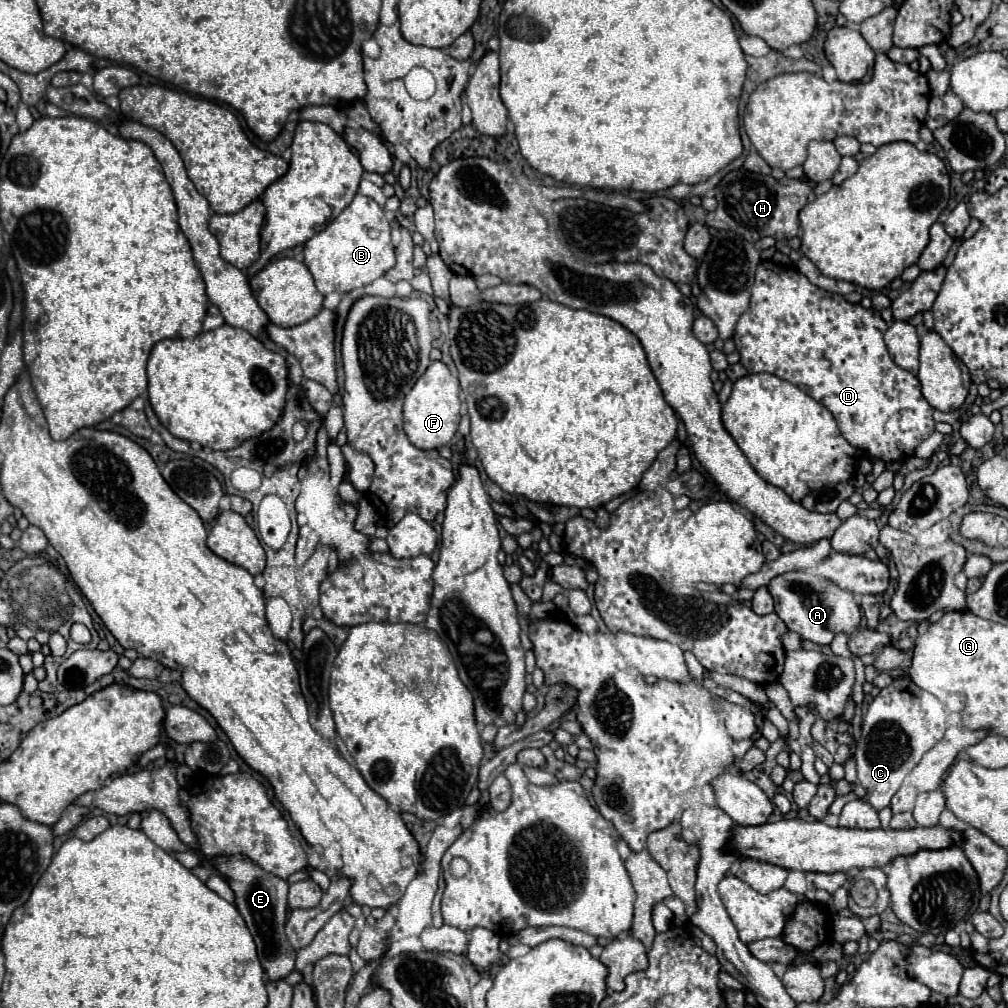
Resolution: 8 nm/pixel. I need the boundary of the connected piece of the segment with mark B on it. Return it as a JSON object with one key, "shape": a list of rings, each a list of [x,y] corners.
{"shape":[[[360,193],[324,231],[304,243],[304,265],[310,269],[316,281],[316,289],[322,295],[332,291],[348,293],[352,289],[366,287],[392,269],[394,263],[390,223],[378,203]]]}

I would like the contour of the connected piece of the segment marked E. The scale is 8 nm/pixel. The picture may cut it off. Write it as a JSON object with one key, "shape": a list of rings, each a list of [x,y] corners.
{"shape":[[[216,857],[216,859],[212,859],[212,865],[216,865],[216,869],[228,877],[230,887],[236,893],[236,907],[242,913],[242,917],[256,941],[258,957],[260,957],[260,963],[262,963],[264,971],[268,973],[268,977],[272,981],[276,981],[276,979],[282,979],[288,973],[292,973],[294,963],[296,963],[296,951],[292,951],[292,947],[288,945],[286,935],[284,935],[288,883],[282,881],[280,877],[270,877],[270,873],[262,873],[262,869],[258,869],[258,865],[250,865],[250,861],[242,861],[242,857],[238,857],[238,861],[230,861],[230,865],[226,865],[226,861],[218,861],[218,857]]]}

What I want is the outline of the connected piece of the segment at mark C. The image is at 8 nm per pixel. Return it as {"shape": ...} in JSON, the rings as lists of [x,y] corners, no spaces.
{"shape":[[[908,675],[894,679],[894,683],[882,689],[868,705],[862,721],[862,739],[854,757],[858,765],[858,783],[866,789],[866,799],[876,811],[890,805],[892,795],[900,789],[906,773],[944,737],[944,731],[930,731],[942,727],[944,721],[944,705],[934,695],[918,689]]]}

